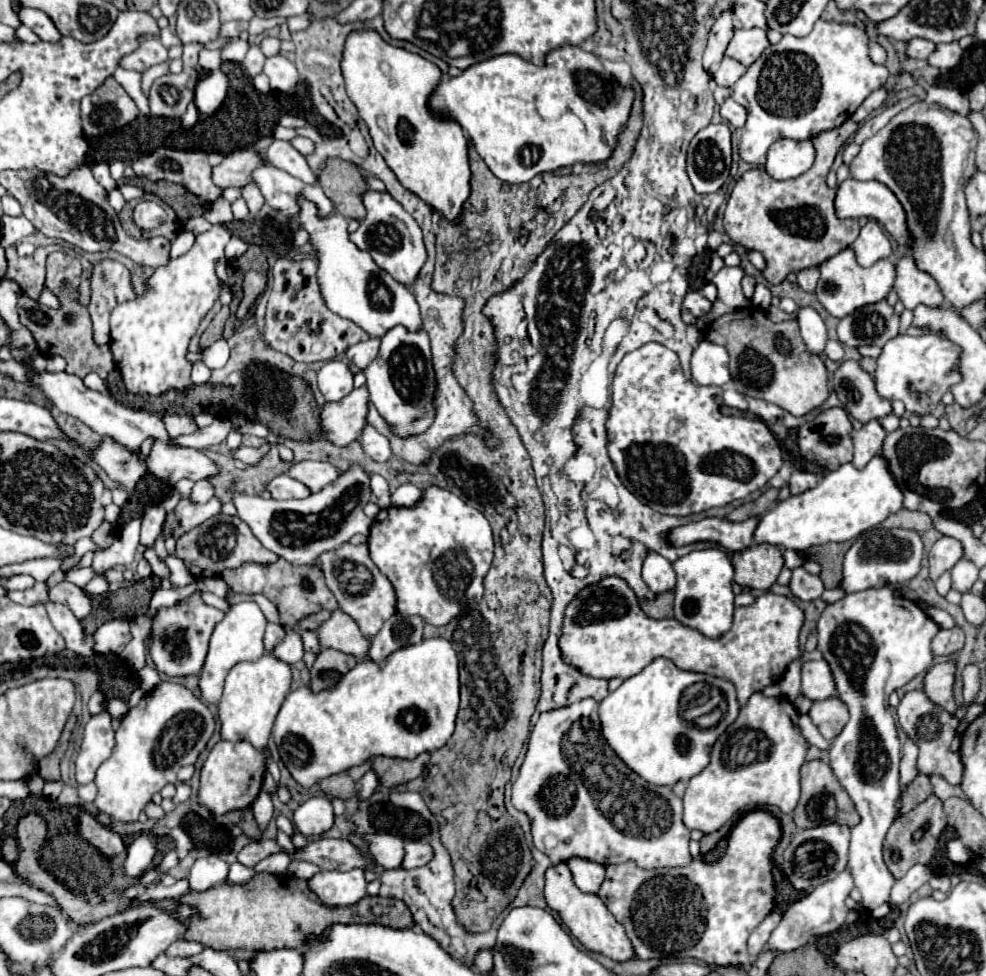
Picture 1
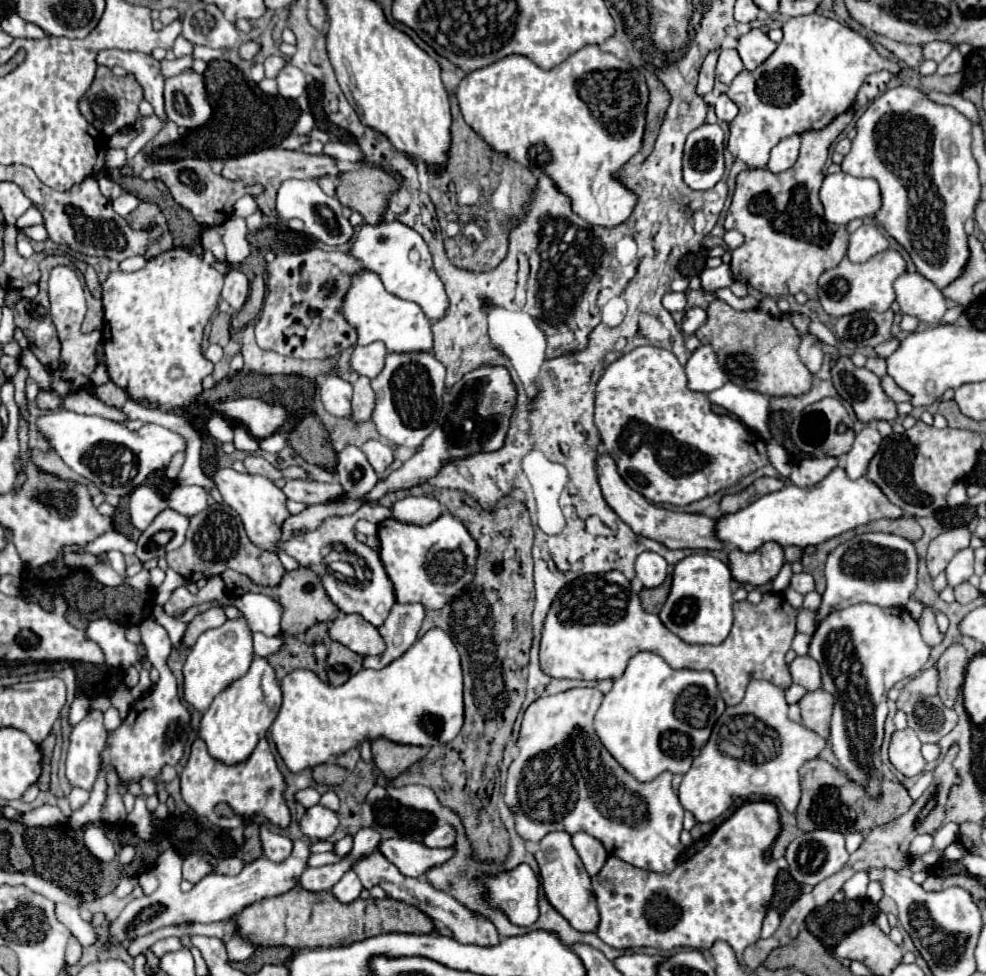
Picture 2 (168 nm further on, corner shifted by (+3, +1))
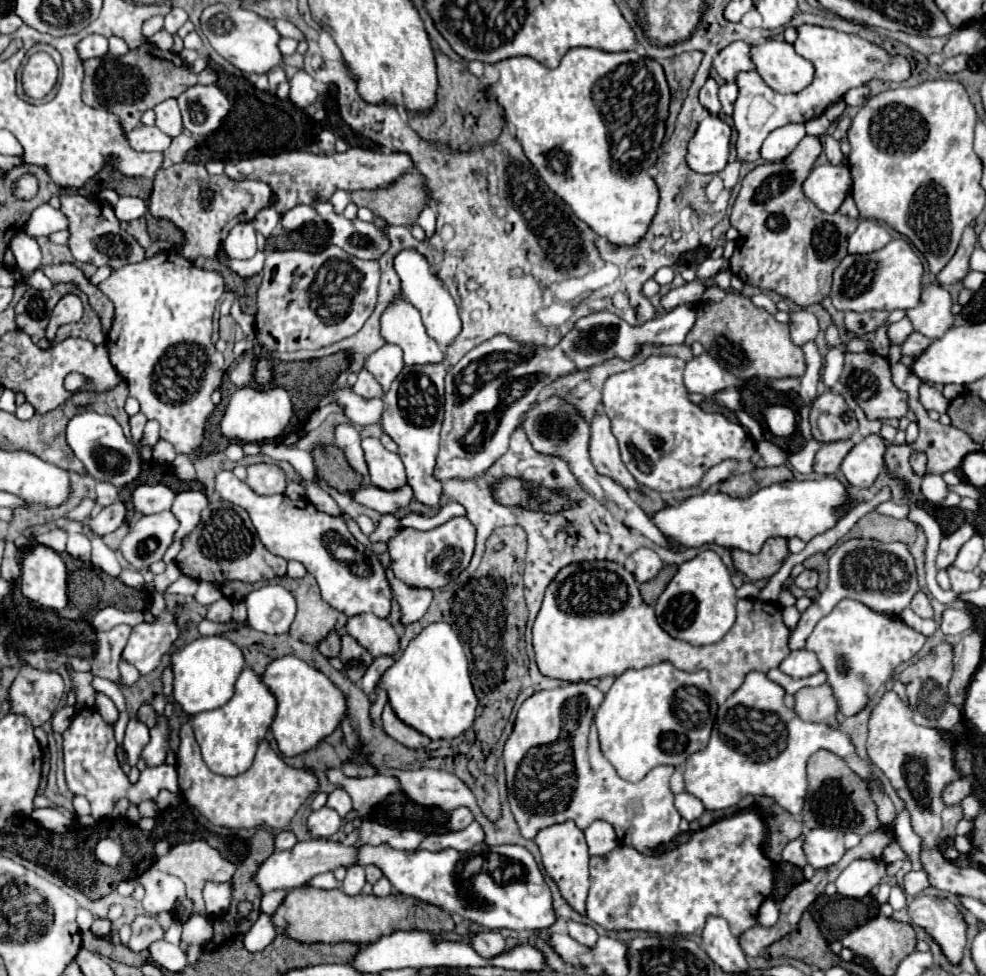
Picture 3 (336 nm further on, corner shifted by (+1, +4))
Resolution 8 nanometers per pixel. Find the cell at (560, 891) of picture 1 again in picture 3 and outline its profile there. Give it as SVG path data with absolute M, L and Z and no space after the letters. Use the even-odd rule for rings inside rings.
M564 821L558 825L550 825L546 829L540 829L534 837L536 845L540 847L542 861L546 867L546 873L558 883L562 897L578 911L586 913L586 895L588 895L588 845L584 839L584 833L574 825L574 821Z

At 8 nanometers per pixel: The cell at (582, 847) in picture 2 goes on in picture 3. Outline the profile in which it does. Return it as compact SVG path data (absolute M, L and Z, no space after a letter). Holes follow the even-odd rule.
M602 819L594 821L586 831L586 843L590 847L590 855L606 855L618 845L618 837L614 833L614 827Z

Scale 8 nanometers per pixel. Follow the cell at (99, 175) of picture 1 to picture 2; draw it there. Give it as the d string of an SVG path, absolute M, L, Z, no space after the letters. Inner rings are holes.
M108 150L108 152L106 152L106 164L104 164L104 170L122 168L124 164L126 164L126 152L124 152L124 150Z

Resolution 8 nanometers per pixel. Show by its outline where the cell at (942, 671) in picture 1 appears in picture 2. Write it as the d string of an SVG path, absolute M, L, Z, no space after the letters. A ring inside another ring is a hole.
M962 644L950 646L936 662L938 670L938 696L946 708L954 708L964 682L964 670L968 666L968 656Z

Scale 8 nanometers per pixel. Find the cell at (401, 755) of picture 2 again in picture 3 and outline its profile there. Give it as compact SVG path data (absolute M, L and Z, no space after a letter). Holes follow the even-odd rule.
M390 703L384 705L384 711L382 711L382 725L384 725L384 731L394 737L396 741L400 741L402 745L410 747L410 749L420 749L422 743L424 743L424 735L418 733L416 729L412 729L410 725L402 723L394 709L390 709Z

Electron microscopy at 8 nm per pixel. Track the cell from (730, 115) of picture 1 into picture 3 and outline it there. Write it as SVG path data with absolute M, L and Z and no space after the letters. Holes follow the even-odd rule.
M724 83L724 85L720 87L720 103L722 103L722 111L724 111L726 115L732 115L736 97L738 97L738 87L736 87L736 83Z

